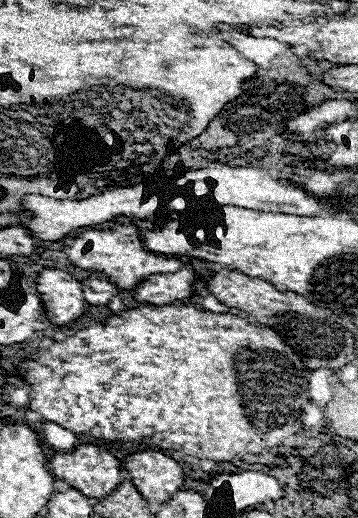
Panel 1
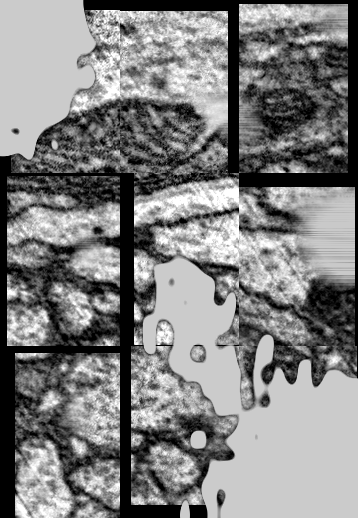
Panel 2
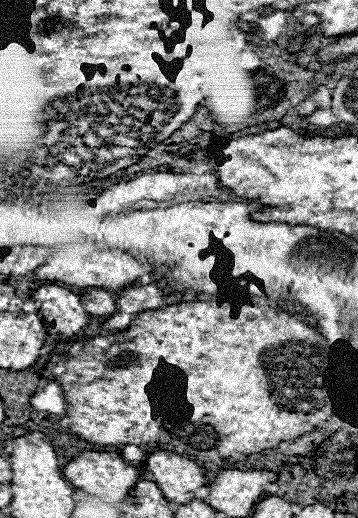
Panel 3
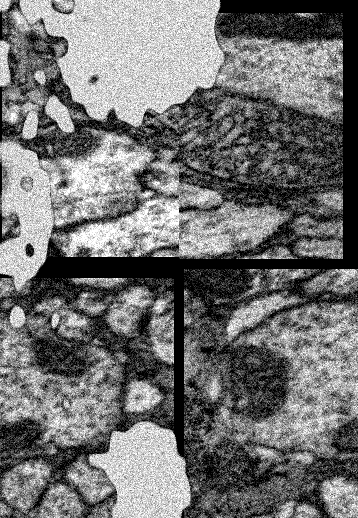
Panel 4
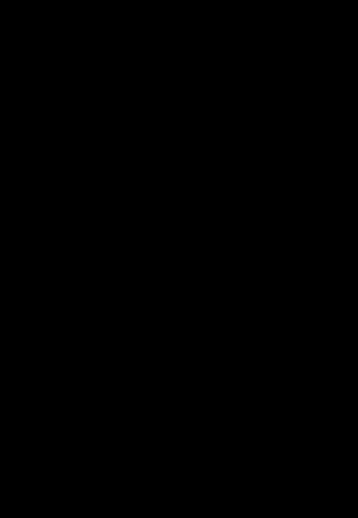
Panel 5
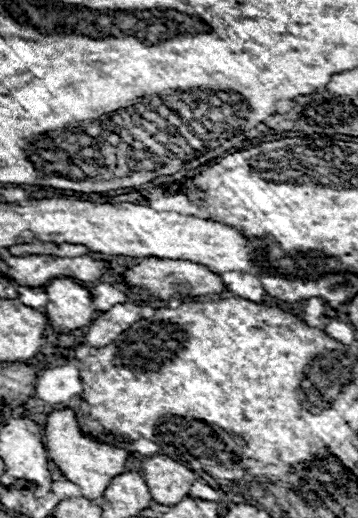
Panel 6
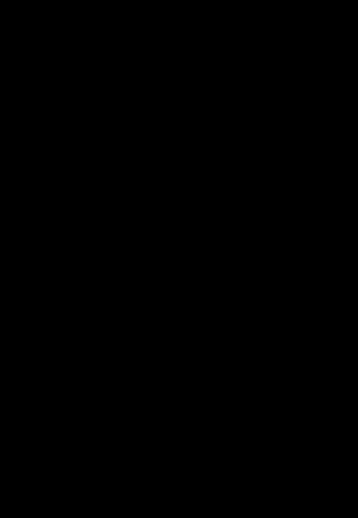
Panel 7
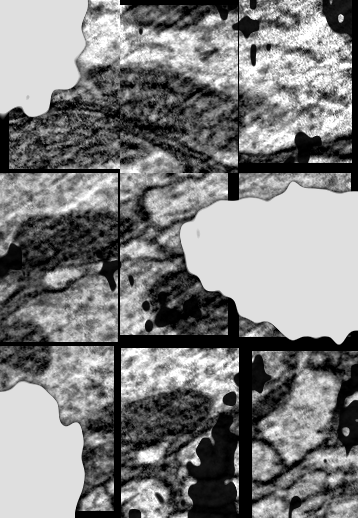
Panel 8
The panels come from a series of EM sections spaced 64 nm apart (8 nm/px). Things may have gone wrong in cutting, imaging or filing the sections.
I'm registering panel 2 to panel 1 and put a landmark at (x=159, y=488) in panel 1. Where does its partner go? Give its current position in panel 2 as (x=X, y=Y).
(x=178, y=480)

